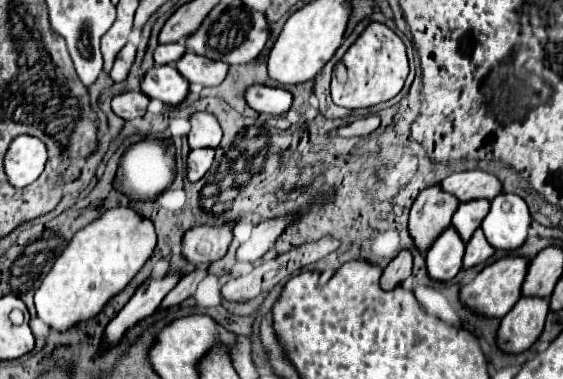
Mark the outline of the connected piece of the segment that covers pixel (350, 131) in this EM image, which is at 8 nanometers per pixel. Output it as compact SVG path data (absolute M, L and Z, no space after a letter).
M372 114L372 116L366 116L366 118L360 118L360 120L354 120L352 124L344 126L338 130L338 134L342 138L354 138L354 136L368 136L372 134L376 128L380 126L380 116Z

